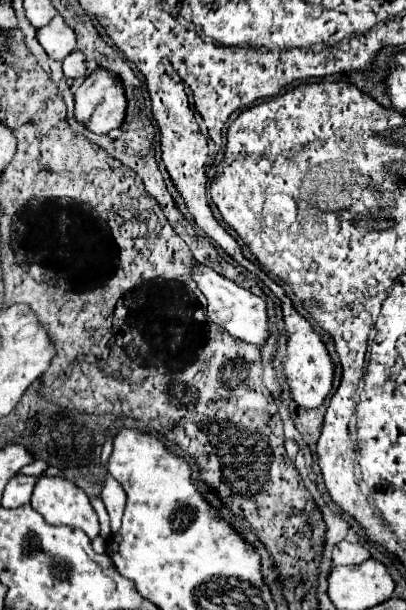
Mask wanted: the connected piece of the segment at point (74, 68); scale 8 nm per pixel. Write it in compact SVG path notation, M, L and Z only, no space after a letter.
M74 50L72 54L68 54L68 56L62 60L62 70L64 70L64 76L66 76L66 78L84 76L84 72L86 72L84 54L82 54L80 50Z

